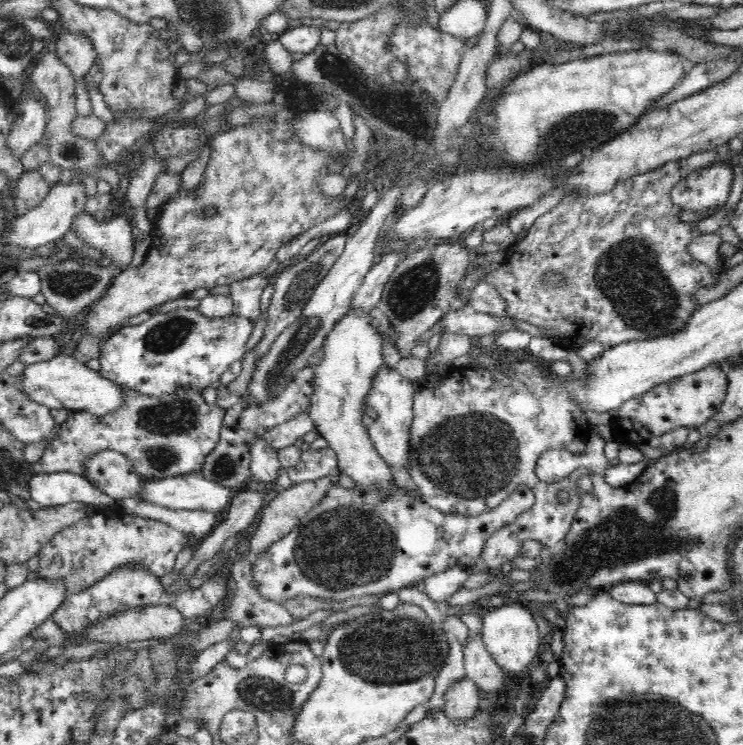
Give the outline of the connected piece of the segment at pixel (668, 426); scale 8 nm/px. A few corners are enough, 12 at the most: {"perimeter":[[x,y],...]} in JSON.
{"perimeter":[[713,363],[622,403],[612,438],[639,446],[721,411]]}

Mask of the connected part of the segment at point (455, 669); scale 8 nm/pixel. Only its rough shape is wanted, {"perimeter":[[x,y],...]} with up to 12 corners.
{"perimeter":[[448,636],[448,658],[435,676],[429,712],[442,709],[444,692],[467,676],[462,644]]}

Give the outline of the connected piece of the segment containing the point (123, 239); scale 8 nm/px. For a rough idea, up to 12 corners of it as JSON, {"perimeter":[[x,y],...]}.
{"perimeter":[[84,212],[73,228],[119,270],[135,254],[135,226],[119,212]]}

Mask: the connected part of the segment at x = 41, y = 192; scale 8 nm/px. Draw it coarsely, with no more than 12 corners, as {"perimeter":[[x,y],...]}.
{"perimeter":[[36,165],[17,181],[15,205],[19,216],[36,208],[52,184]]}

